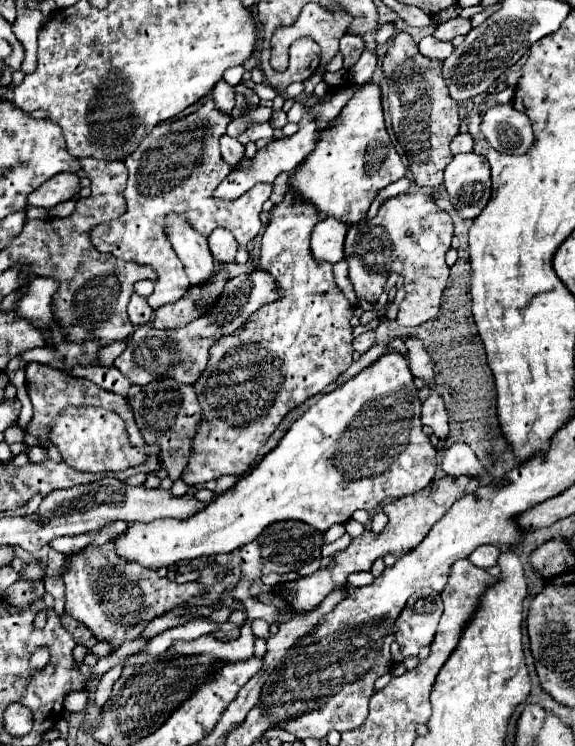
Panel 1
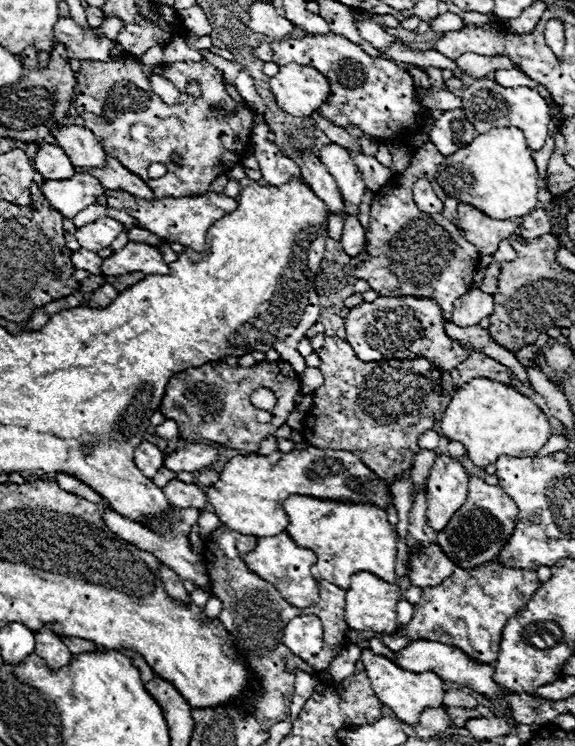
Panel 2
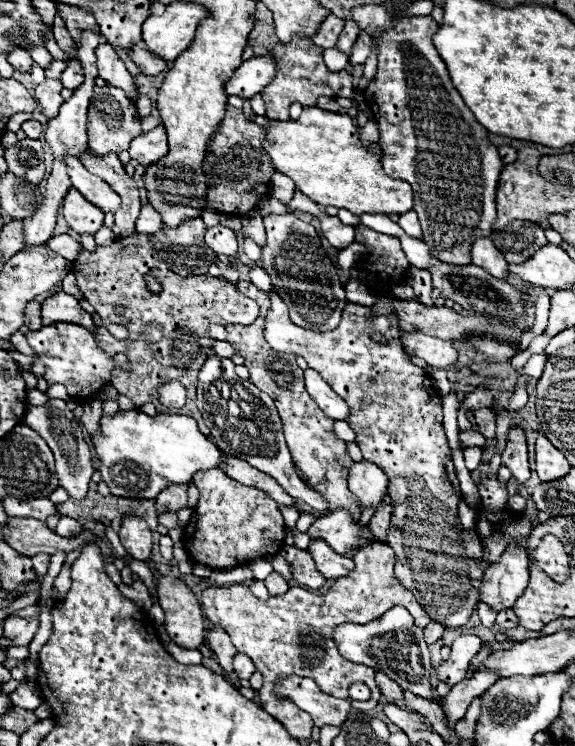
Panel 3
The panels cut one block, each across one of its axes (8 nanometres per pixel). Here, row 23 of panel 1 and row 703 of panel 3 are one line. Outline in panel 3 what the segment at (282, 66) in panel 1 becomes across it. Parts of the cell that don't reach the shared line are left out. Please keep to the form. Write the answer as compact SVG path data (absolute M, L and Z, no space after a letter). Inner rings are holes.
M288 676L280 678L276 684L276 694L290 698L298 708L306 710L316 726L342 726L348 712L350 702L342 702L338 698L326 696L314 680L300 678L300 676Z

